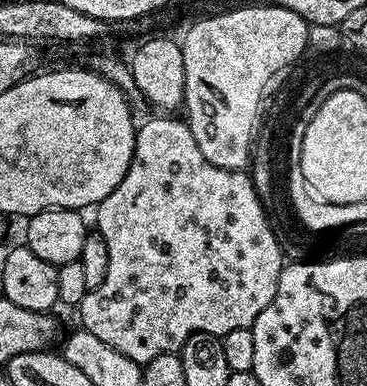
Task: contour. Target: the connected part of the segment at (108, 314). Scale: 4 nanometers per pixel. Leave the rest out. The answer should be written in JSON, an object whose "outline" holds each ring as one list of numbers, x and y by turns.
{"outline":[[156,115,151,121,146,121,137,126,134,134,134,150,132,151,132,163,120,179,116,191,108,195,96,206,98,213,97,233,102,236,104,243,108,243,108,275,104,275,104,283,100,287,90,290,84,295,84,299,76,307,76,313,80,320,81,328,92,331,96,339,104,339,108,347,116,347,120,355,128,355,128,359,145,363,156,359,156,355,165,353,178,353,183,343,193,333,212,333,221,335,237,329,249,329,255,319,272,303,272,295,276,295,276,287,280,283,280,275,284,268,284,258,280,243,276,243,276,235,272,235,272,227,266,218,266,212,262,206,262,198,254,190,254,182,249,172,240,169,225,169,216,167,216,163,208,163,204,159,204,151,196,147,196,139,192,135,190,126,185,120,174,115]]}

